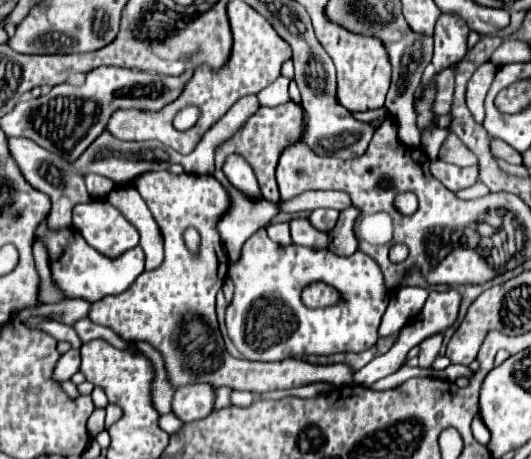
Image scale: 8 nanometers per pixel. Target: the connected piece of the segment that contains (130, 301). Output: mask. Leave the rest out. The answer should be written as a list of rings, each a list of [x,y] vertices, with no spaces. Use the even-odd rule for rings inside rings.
[[[144,173],[134,179],[134,187],[150,207],[162,231],[164,263],[154,271],[144,271],[132,283],[132,287],[124,291],[124,295],[110,295],[100,299],[100,303],[94,303],[88,315],[94,323],[112,327],[126,341],[142,339],[152,343],[164,355],[170,381],[176,387],[184,383],[212,383],[214,387],[228,385],[233,390],[251,393],[256,390],[256,393],[261,394],[318,381],[326,381],[338,387],[352,385],[354,369],[344,363],[312,365],[294,357],[276,363],[240,361],[226,353],[218,329],[214,299],[228,273],[228,257],[224,255],[222,241],[216,231],[216,219],[228,209],[228,195],[214,177],[186,173]],[[188,227],[194,227],[200,233],[198,255],[192,253],[184,243],[184,231]],[[188,319],[200,319],[200,333],[198,329],[192,329],[194,325],[184,325]],[[196,335],[200,339],[200,357],[186,357],[184,343]]]

